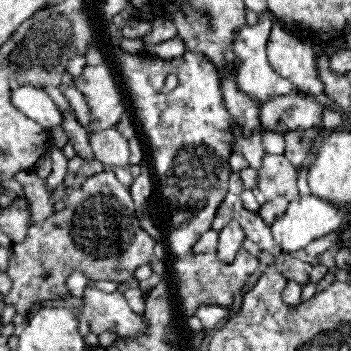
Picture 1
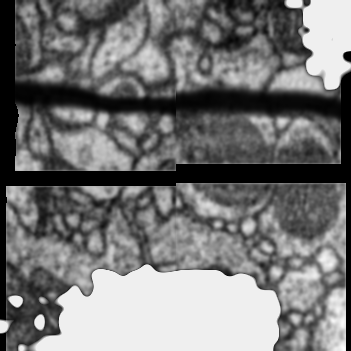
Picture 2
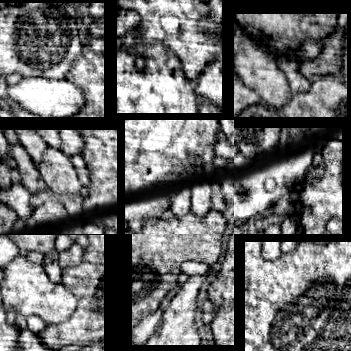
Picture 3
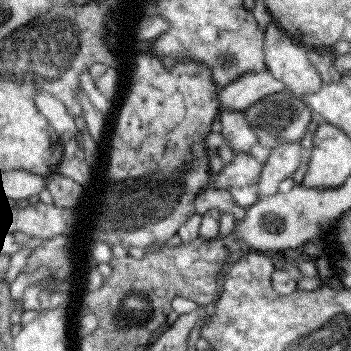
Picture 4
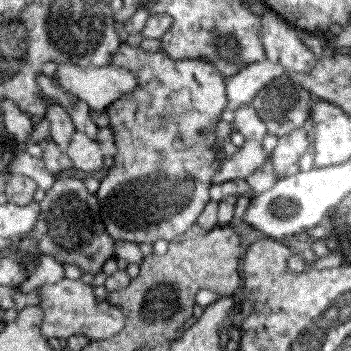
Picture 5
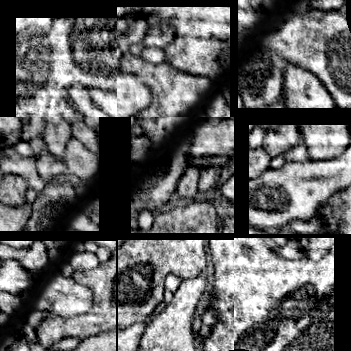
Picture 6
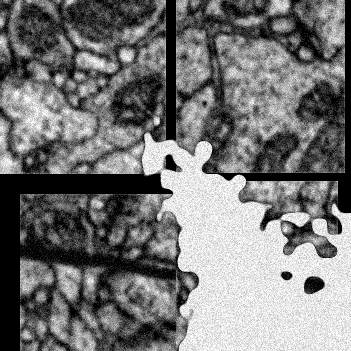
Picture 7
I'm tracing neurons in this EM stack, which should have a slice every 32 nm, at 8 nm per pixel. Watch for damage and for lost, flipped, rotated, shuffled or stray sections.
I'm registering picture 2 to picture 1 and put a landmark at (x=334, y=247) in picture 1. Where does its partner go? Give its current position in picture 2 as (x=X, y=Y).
(x=58, y=194)

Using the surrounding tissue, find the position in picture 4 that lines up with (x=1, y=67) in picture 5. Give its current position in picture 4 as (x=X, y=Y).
(x=46, y=67)

